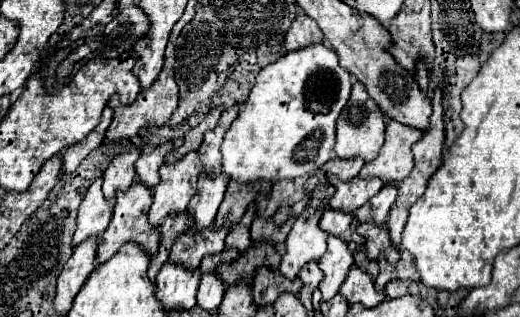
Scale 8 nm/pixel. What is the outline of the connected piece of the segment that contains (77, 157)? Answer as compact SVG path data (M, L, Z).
M106 106L104 108L104 114L102 114L102 120L100 120L100 126L96 126L96 130L92 130L92 134L88 134L88 138L84 138L84 142L76 142L76 146L70 146L66 152L64 152L64 172L74 172L78 168L78 164L96 148L102 144L104 140L104 134L108 130L112 122L112 108Z

